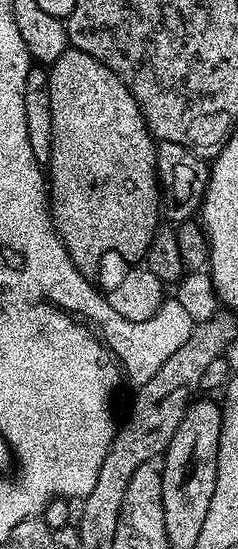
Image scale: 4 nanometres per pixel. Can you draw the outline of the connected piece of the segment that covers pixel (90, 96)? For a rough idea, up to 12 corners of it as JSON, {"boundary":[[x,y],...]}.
{"boundary":[[100,59],[47,71],[51,223],[73,265],[139,261],[156,140]]}

